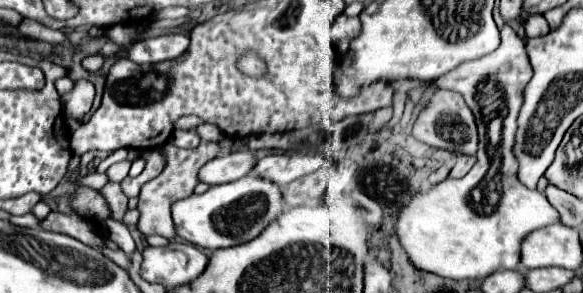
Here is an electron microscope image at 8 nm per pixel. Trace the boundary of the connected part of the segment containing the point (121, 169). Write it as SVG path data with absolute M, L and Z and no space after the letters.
M129 162L129 164L113 164L113 166L107 170L109 182L121 184L121 180L123 180L123 178L127 176L127 172L129 172L129 166L131 166L131 162Z

